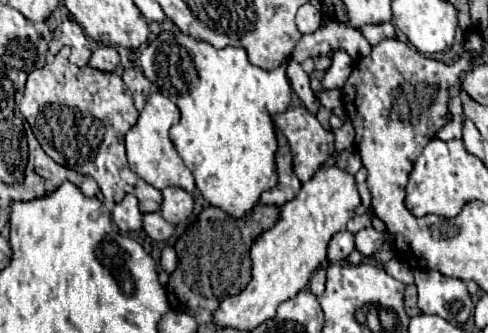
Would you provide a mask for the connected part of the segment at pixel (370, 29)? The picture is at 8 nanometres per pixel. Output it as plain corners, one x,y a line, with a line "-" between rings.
379,23
379,25
363,25
359,31
363,33
363,37
365,37
371,45
377,45
381,39
385,39
385,37
393,37
393,35
395,35
393,29
383,27
383,23

